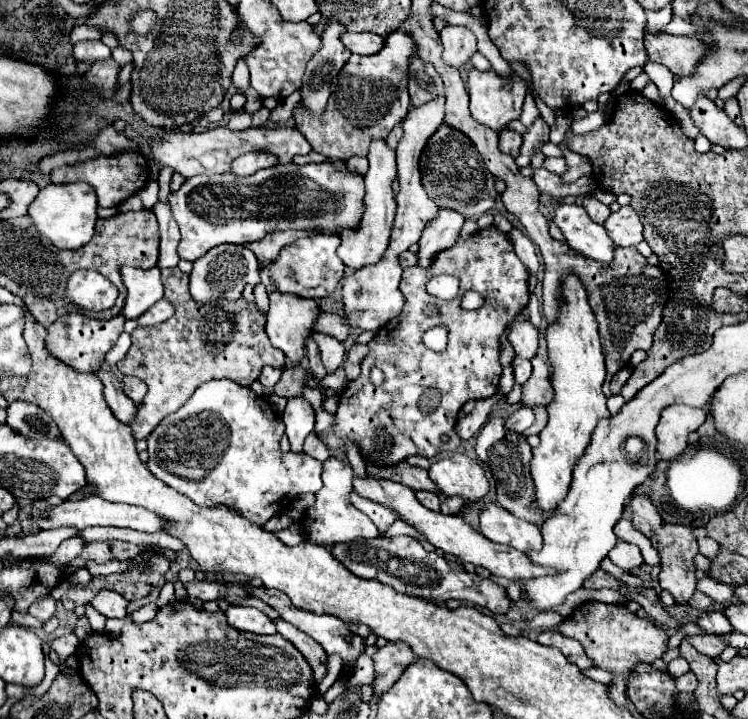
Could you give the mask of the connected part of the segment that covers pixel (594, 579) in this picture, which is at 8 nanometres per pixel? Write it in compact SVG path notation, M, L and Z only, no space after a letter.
M598 569L598 571L584 583L584 587L586 587L586 589L604 589L604 587L610 587L610 589L620 591L620 589L624 587L624 583L622 583L620 579L616 579L616 577L612 577L610 573Z

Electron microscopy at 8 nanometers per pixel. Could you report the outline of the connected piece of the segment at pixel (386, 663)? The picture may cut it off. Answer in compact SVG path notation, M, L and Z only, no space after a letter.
M396 641L396 643L388 643L386 647L380 647L378 653L372 655L372 659L374 659L374 669L376 669L374 691L376 691L376 701L378 701L380 693L390 689L400 679L400 675L416 659L416 655L412 653L410 645Z

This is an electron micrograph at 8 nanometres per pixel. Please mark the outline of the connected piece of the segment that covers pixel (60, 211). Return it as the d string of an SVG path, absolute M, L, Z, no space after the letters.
M50 183L48 187L40 189L38 197L32 201L28 209L28 215L32 217L38 233L50 239L54 247L74 251L92 239L96 225L96 207L96 193L88 183Z

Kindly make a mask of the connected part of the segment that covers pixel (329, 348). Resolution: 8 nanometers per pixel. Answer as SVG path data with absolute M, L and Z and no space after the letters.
M314 333L312 337L314 337L314 341L318 343L318 347L322 351L322 363L326 367L326 371L334 373L342 365L342 361L344 361L344 355L346 355L344 345L338 339L330 337L330 335Z

